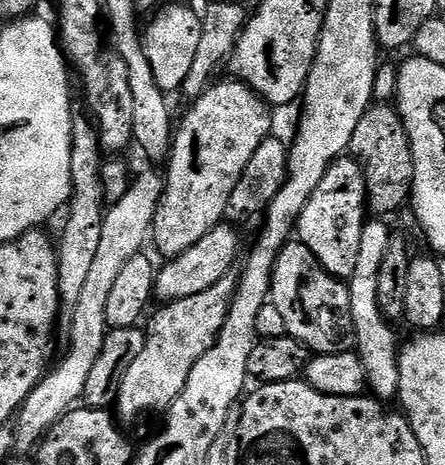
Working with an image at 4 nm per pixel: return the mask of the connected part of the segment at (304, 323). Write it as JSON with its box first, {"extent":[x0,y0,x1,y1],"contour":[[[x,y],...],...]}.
{"extent":[269,242,357,356],"contour":[[[290,242],[279,254],[279,258],[273,267],[273,281],[269,287],[271,303],[279,314],[283,314],[283,322],[287,322],[287,333],[304,344],[310,353],[326,356],[327,354],[343,354],[351,352],[357,346],[357,333],[353,331],[353,319],[351,318],[351,294],[346,281],[337,279],[307,250],[307,246],[300,242]]]}

